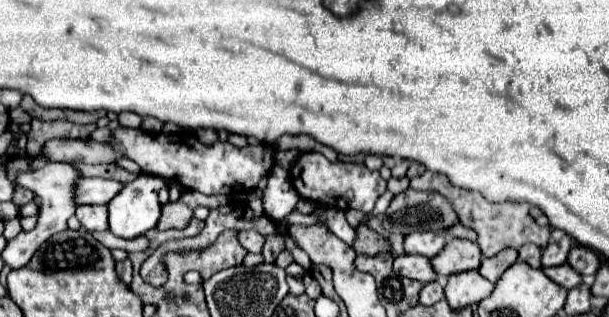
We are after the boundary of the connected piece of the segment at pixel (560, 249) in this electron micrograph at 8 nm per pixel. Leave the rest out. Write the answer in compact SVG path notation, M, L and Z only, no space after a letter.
M565 235L561 241L551 241L545 249L543 249L543 265L545 267L553 267L553 265L563 265L567 259L567 253L571 249L571 237Z

